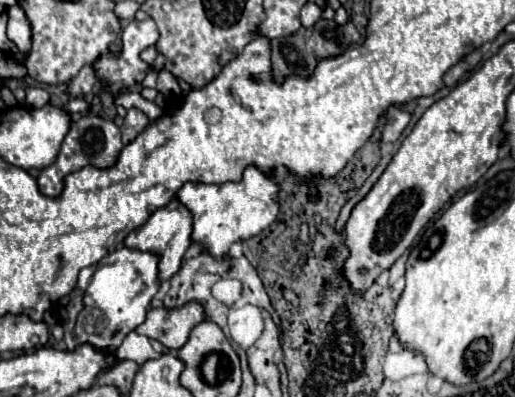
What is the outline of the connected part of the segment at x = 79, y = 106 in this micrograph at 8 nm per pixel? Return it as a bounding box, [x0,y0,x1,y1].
[63,97,90,113]

